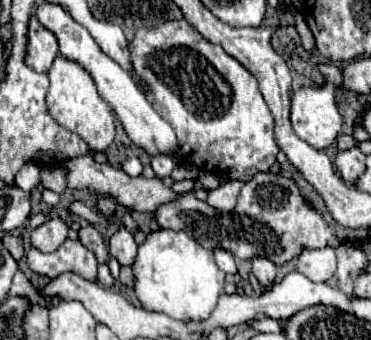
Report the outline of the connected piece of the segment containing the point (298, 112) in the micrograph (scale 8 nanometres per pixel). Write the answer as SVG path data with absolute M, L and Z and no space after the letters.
M318 64L315 68L326 78L326 84L319 89L313 87L301 87L291 97L291 123L303 141L307 141L313 149L327 149L341 131L341 115L335 105L335 89L342 82L342 68L329 64Z

